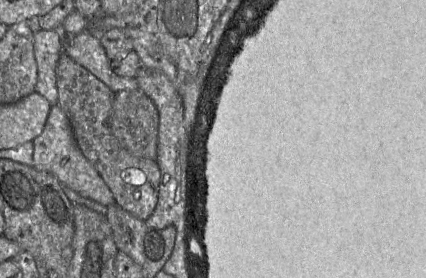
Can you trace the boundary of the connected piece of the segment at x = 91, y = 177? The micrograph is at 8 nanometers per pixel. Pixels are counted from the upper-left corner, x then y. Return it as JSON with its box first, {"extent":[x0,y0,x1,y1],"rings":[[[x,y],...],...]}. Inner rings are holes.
{"extent":[32,104,116,207],"rings":[[[58,104],[51,107],[43,132],[32,142],[34,146],[34,168],[53,174],[61,185],[68,186],[82,197],[107,207],[116,204],[111,191],[100,174],[81,152],[70,121]]]}

